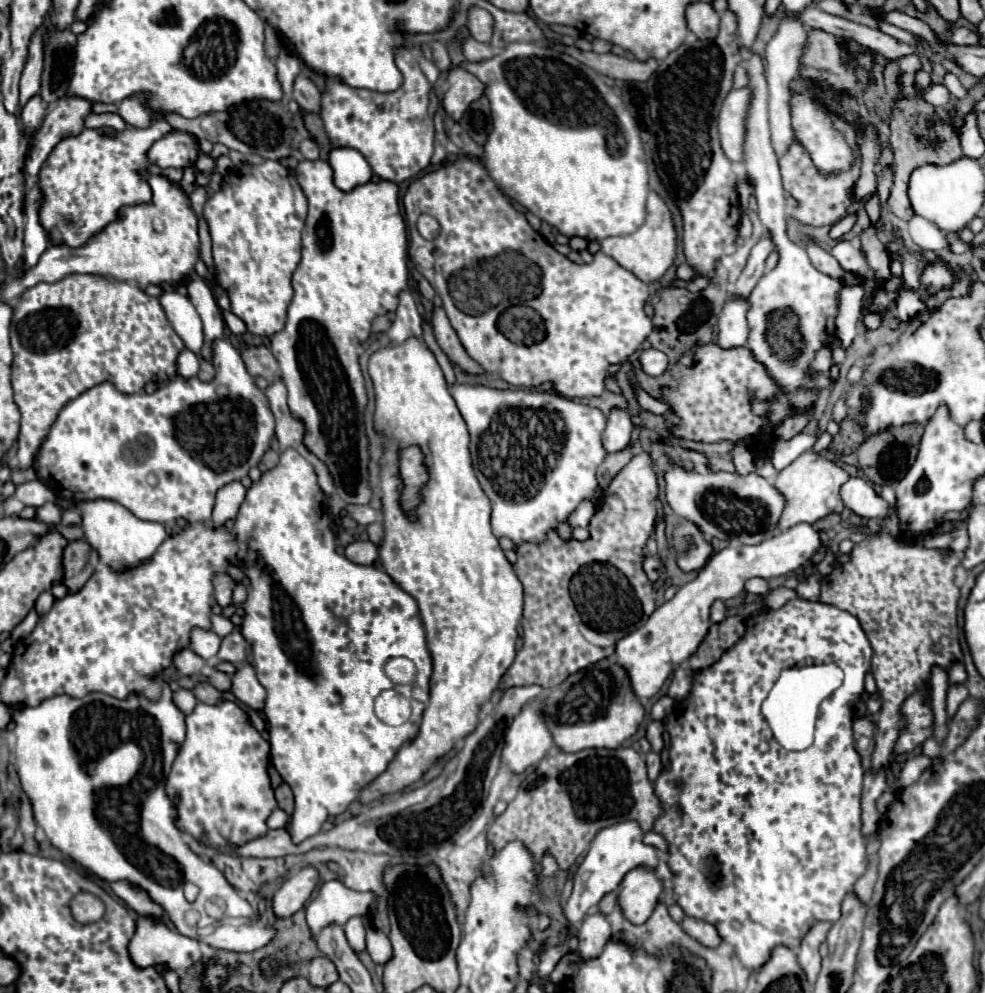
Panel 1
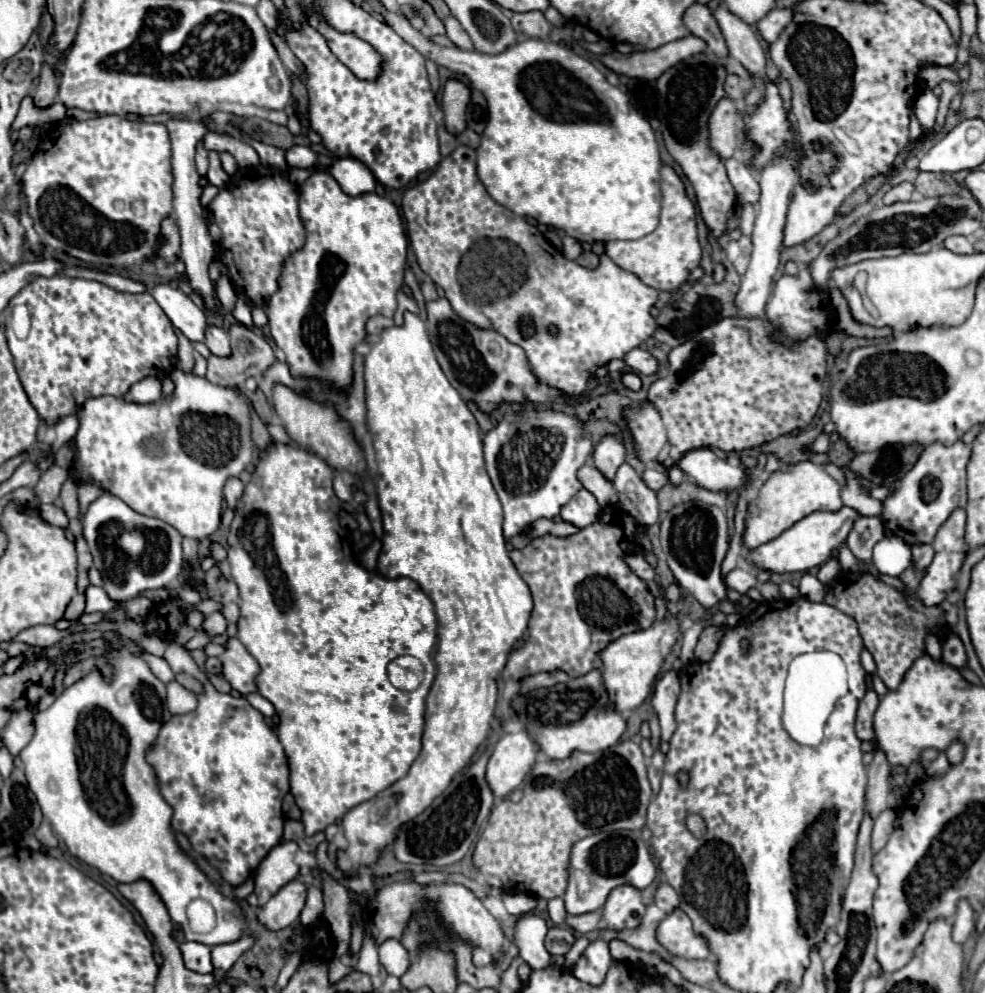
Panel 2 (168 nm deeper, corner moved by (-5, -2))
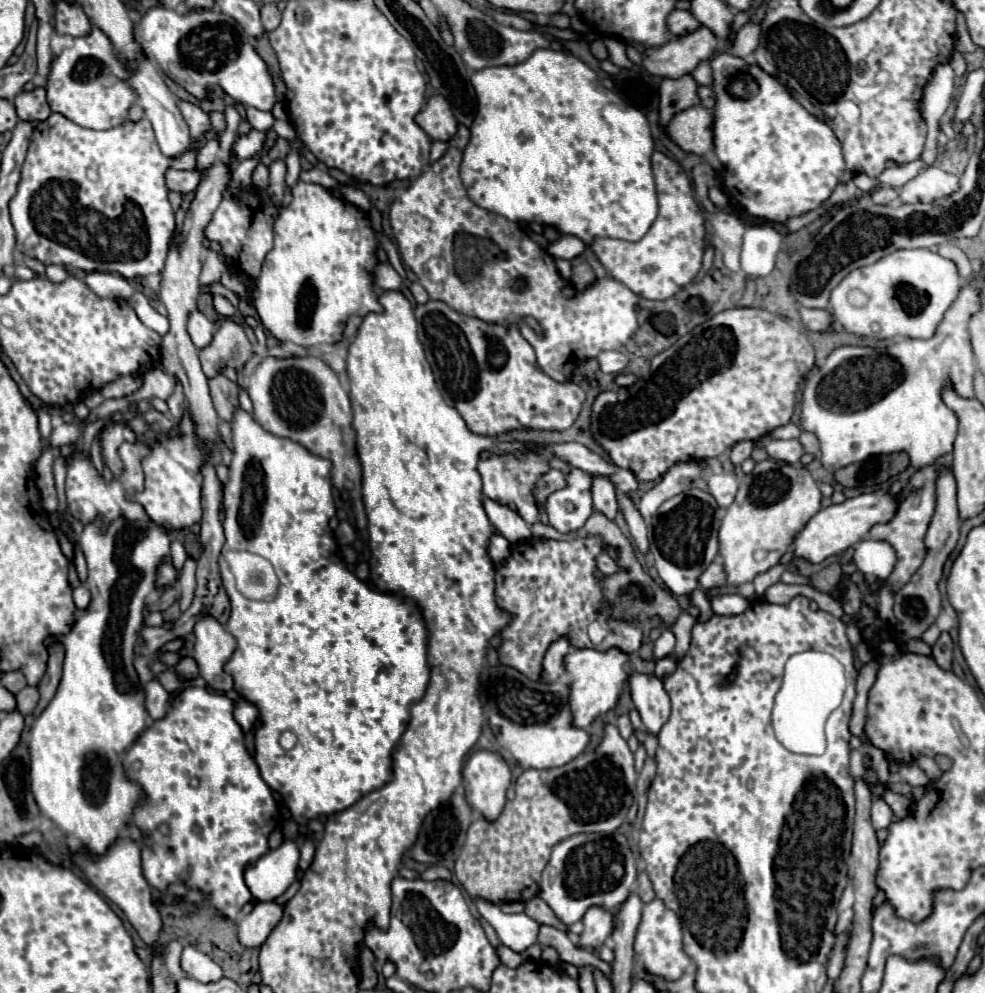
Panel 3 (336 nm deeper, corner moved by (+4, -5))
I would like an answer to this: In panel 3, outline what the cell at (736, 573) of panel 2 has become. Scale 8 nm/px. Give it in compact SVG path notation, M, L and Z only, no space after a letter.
M714 561L700 577L700 585L708 591L714 587L724 587L726 585L726 575L724 575L724 565L722 561Z

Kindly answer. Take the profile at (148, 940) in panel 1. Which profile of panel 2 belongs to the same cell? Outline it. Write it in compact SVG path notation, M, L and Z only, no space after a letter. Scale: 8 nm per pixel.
M183 942L181 944L183 962L189 970L199 974L211 974L213 962L211 962L211 948L199 942Z

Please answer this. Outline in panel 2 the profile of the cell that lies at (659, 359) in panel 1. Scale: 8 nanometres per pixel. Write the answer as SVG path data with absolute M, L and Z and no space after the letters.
M633 348L623 356L623 362L635 370L637 374L655 374L657 372L657 360L643 348Z

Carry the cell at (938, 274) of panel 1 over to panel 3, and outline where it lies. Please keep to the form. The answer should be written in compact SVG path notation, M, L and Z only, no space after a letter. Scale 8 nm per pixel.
M902 249L886 255L884 259L868 267L860 267L848 273L830 293L830 311L836 323L844 327L844 331L854 335L864 335L872 339L890 339L896 335L930 339L932 335L936 335L936 327L940 325L948 307L956 301L960 283L962 279L958 275L958 267L950 259L944 259L930 249Z

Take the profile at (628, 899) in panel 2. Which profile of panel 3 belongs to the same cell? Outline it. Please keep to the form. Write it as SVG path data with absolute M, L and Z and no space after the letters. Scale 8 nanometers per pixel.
M590 907L582 919L584 931L580 935L580 945L586 949L598 949L604 945L606 937L612 935L612 919L614 913L602 907Z

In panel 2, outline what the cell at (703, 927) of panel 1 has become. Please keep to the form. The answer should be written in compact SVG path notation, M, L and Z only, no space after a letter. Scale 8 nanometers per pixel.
M675 908L663 918L657 926L657 942L671 954L685 960L703 960L709 956L705 940L701 940L691 926L691 920L685 912Z

